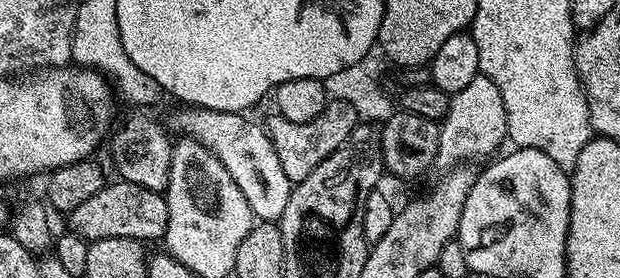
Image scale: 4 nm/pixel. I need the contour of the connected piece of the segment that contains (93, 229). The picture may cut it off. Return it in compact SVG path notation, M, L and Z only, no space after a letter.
M115 180L115 185L103 184L90 199L76 207L68 214L69 228L78 237L83 237L88 243L99 241L105 237L123 237L136 239L143 243L151 243L165 238L168 227L168 203L163 194L148 191L148 187L140 187L136 183Z

